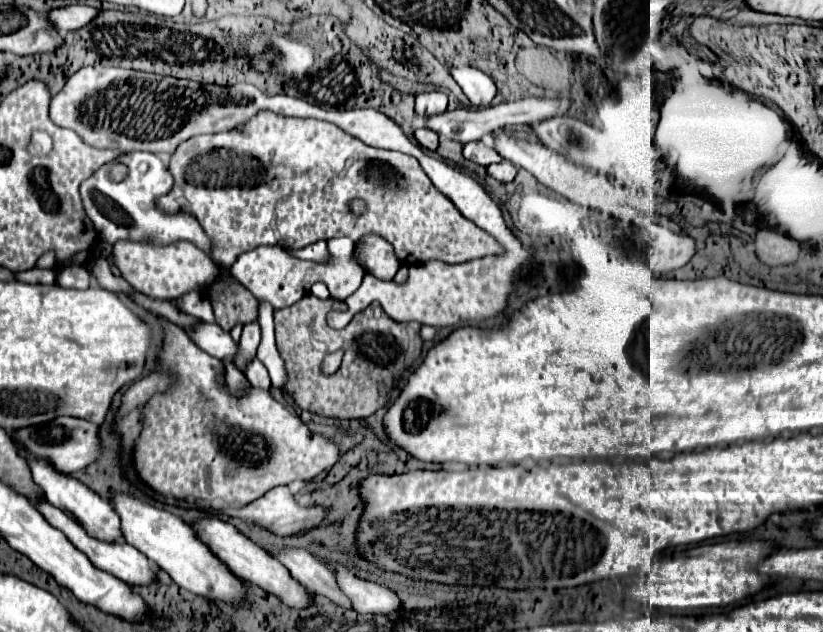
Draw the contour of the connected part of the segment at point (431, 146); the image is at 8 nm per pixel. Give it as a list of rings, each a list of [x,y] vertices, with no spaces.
[[[419,128],[415,130],[415,138],[417,142],[427,148],[427,150],[435,150],[437,148],[437,134],[433,130],[427,130],[427,128]]]

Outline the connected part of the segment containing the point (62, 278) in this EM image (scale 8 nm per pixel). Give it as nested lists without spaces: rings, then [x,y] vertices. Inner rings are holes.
[[[67,266],[57,274],[57,284],[63,288],[89,288],[89,270],[85,266]]]

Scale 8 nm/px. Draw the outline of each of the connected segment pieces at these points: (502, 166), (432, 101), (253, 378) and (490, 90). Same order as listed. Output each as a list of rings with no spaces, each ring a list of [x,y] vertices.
[[[503,160],[503,162],[499,162],[499,164],[487,166],[487,172],[489,172],[493,178],[501,180],[501,182],[511,182],[511,180],[515,180],[515,176],[517,176],[519,170],[517,170],[517,166],[513,166],[511,162]]]
[[[431,90],[431,92],[421,92],[417,96],[417,104],[415,104],[415,112],[419,116],[429,116],[429,114],[439,114],[447,110],[447,94],[439,92],[439,90]]]
[[[257,356],[251,358],[251,360],[245,364],[245,378],[249,380],[251,386],[257,386],[257,388],[269,388],[269,386],[271,386],[269,372],[267,372],[265,364],[263,364]]]
[[[449,66],[449,72],[473,106],[489,104],[495,98],[495,82],[485,72],[473,66]]]

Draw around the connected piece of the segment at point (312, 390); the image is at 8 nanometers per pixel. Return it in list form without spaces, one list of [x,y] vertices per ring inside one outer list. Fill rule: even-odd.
[[[307,294],[297,304],[275,312],[277,348],[279,348],[281,358],[285,360],[285,368],[289,374],[289,382],[285,388],[289,394],[293,394],[295,402],[305,410],[311,410],[311,412],[317,412],[323,416],[331,416],[331,418],[345,418],[345,420],[367,418],[391,402],[397,380],[401,378],[403,370],[411,368],[413,360],[417,360],[421,356],[421,350],[423,350],[423,338],[419,334],[421,324],[417,324],[417,322],[407,322],[407,324],[395,322],[383,312],[381,304],[371,304],[363,312],[357,312],[345,330],[333,330],[333,328],[329,328],[327,320],[325,320],[331,310],[345,312],[347,304],[333,300],[333,298],[319,300],[313,294]],[[339,348],[345,350],[341,368],[335,374],[323,374],[321,366],[323,366],[325,356],[339,350]]]

